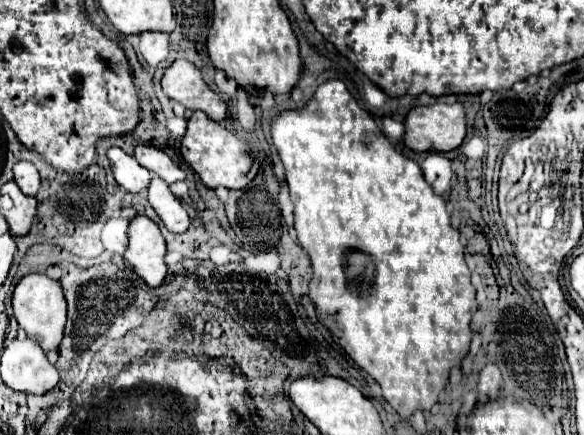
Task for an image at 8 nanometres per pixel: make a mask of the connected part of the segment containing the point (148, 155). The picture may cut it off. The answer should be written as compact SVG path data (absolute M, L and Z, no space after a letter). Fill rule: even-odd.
M137 145L135 159L149 169L153 175L161 177L165 183L175 183L185 179L185 171L173 163L173 159L153 145Z

